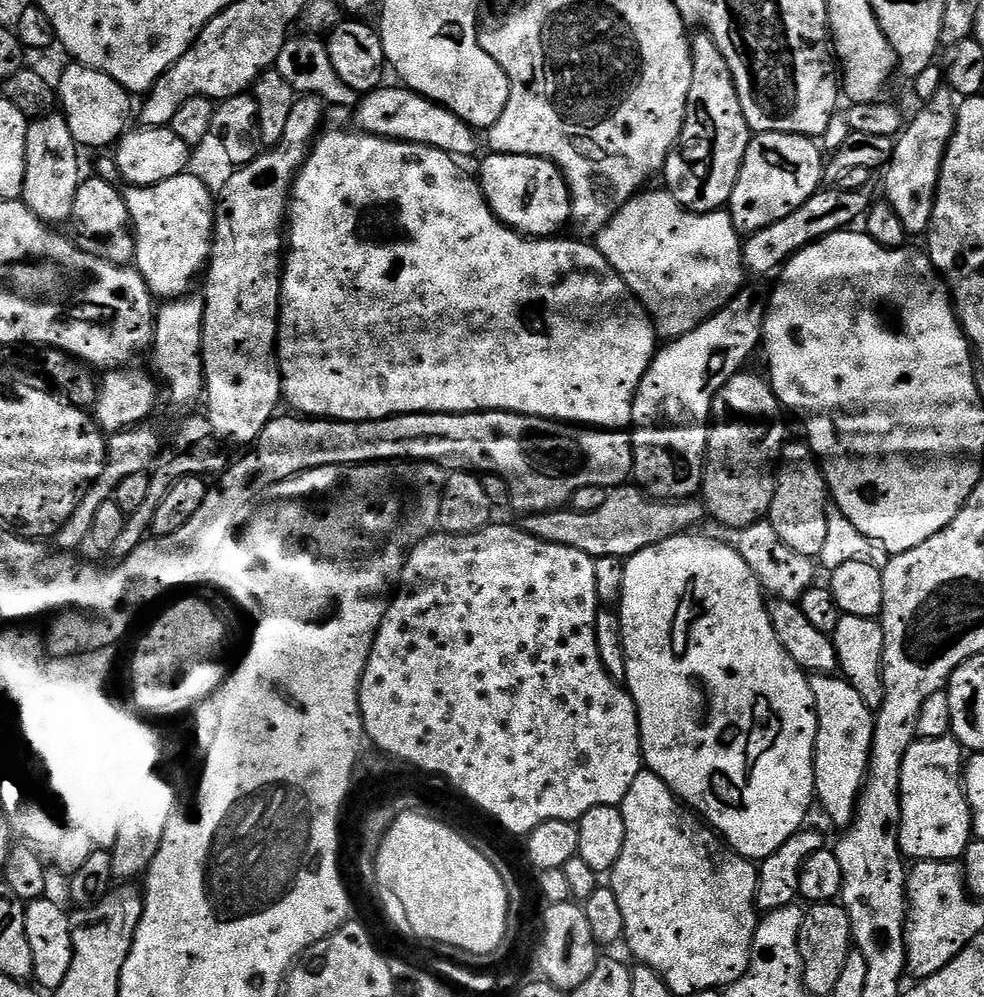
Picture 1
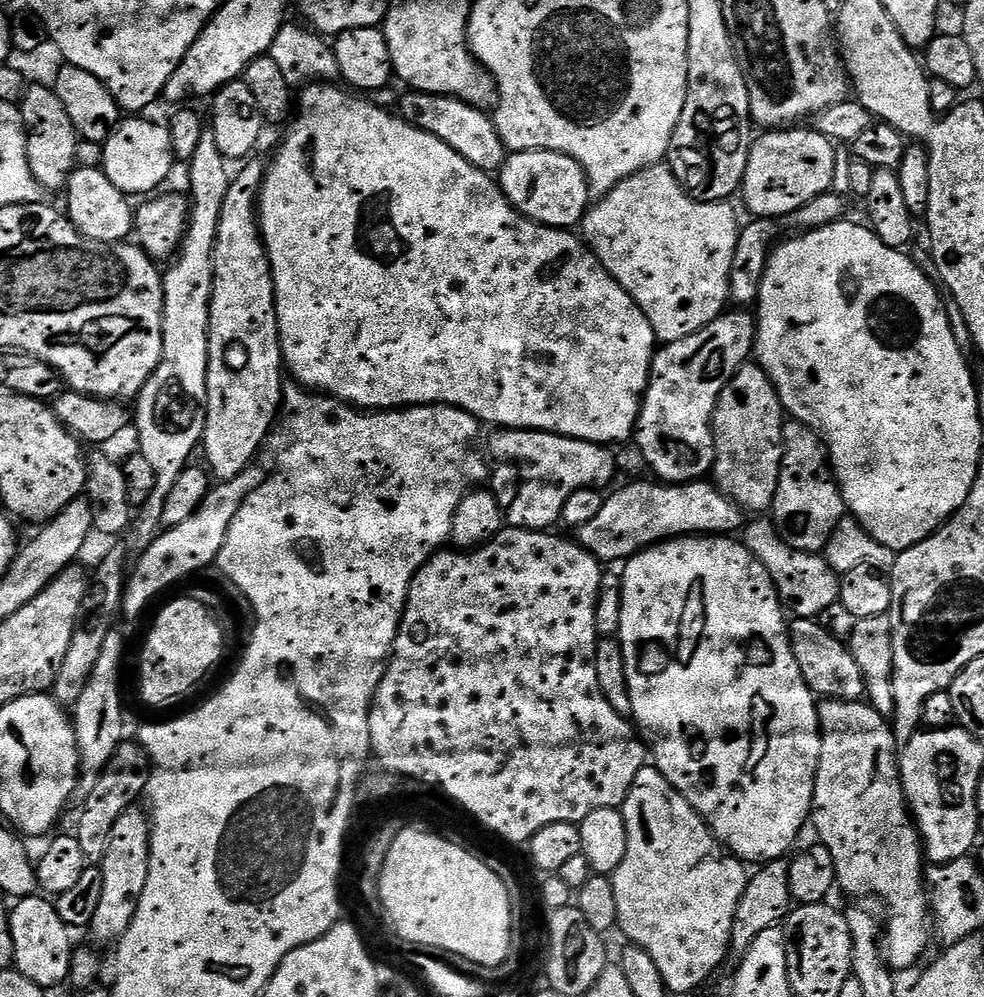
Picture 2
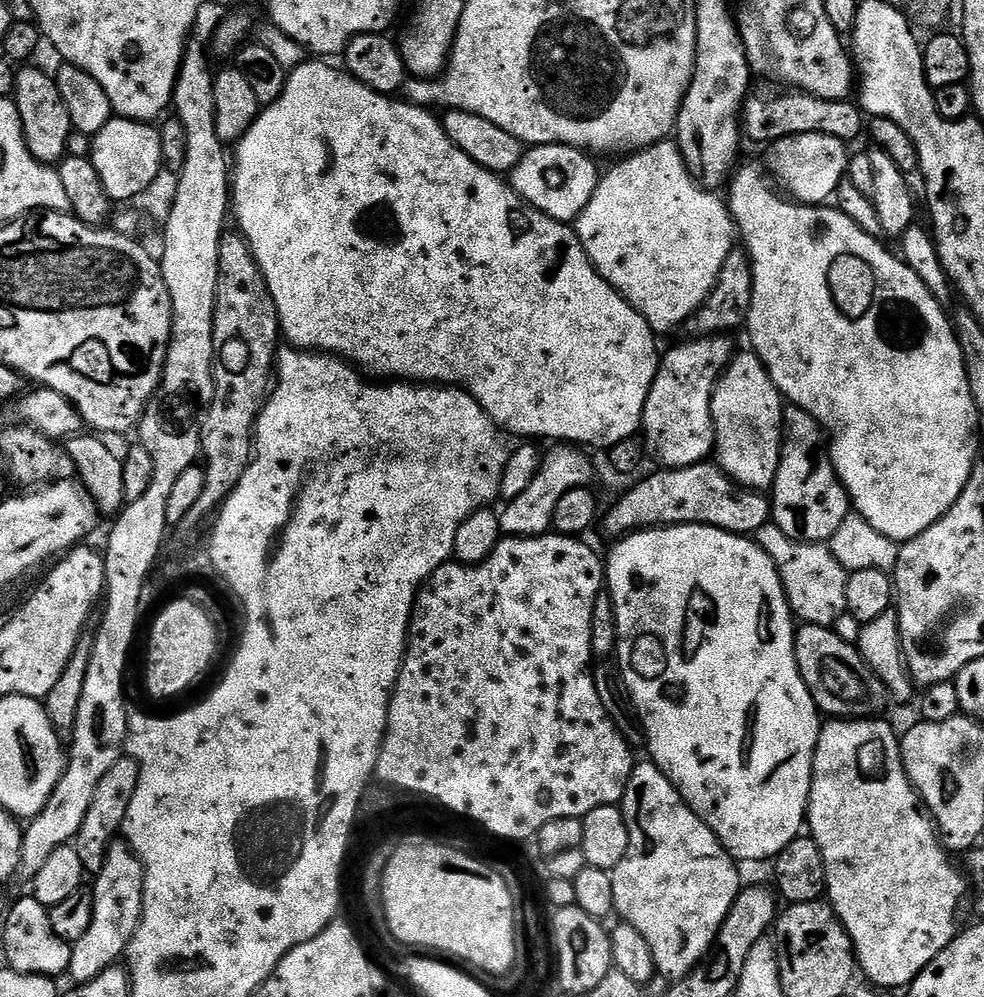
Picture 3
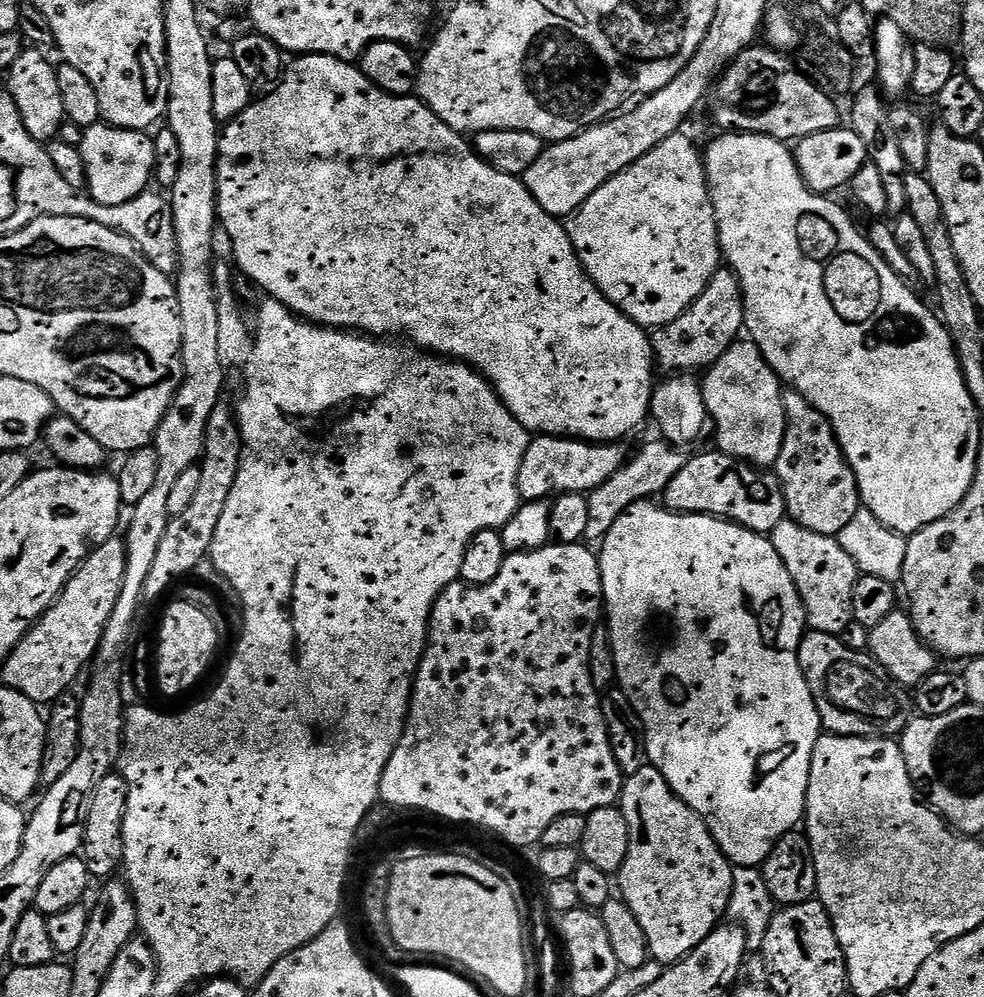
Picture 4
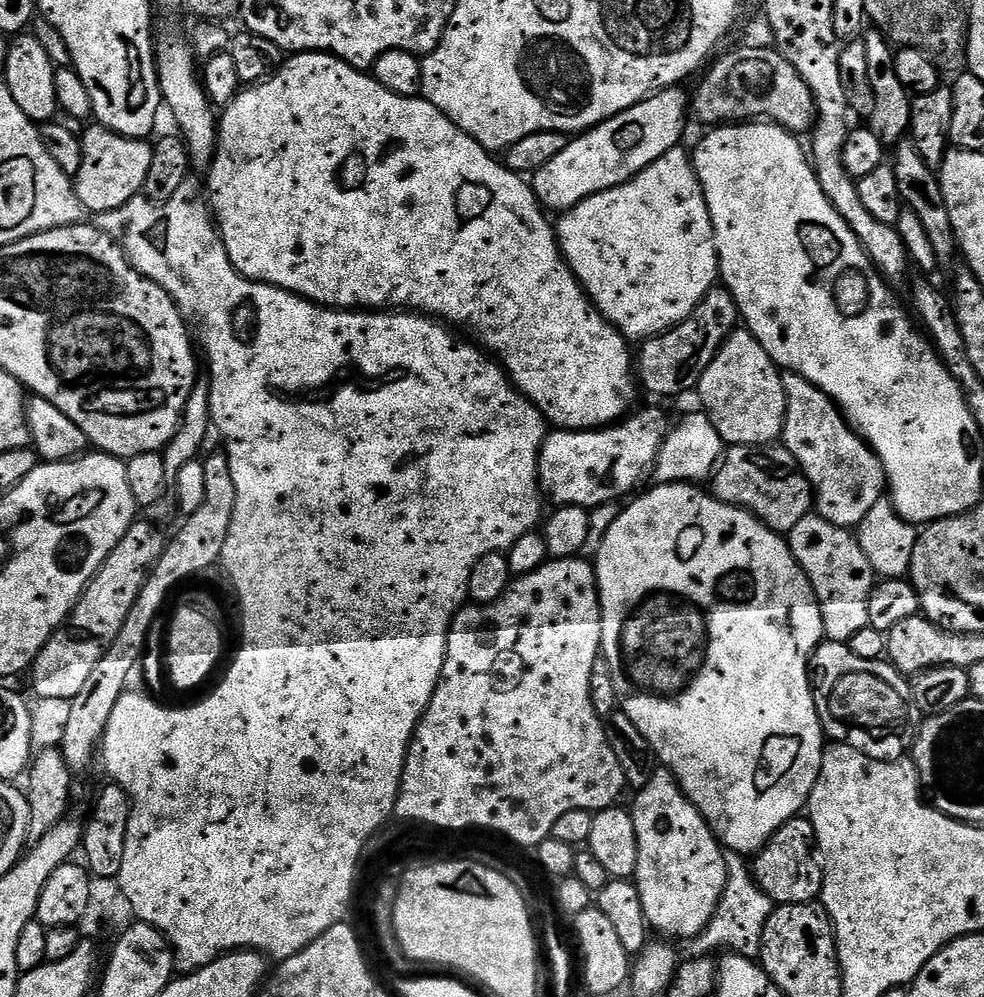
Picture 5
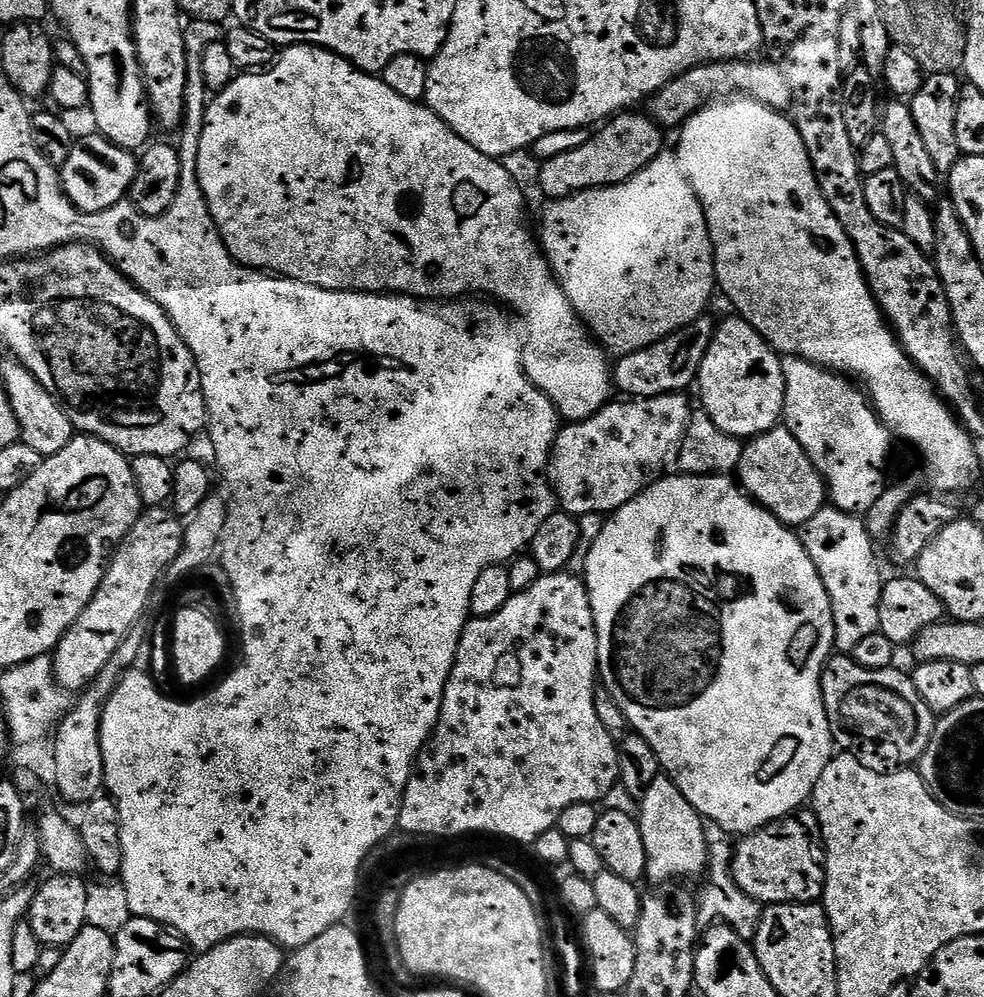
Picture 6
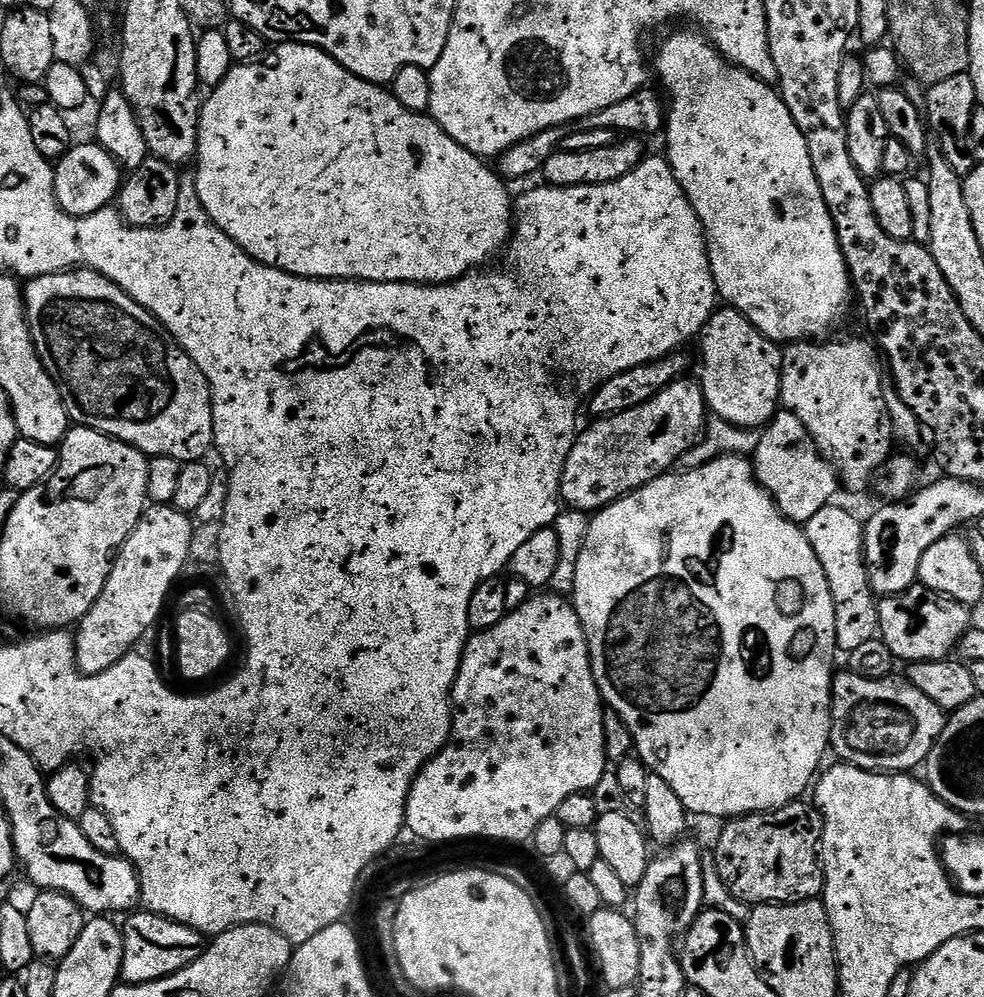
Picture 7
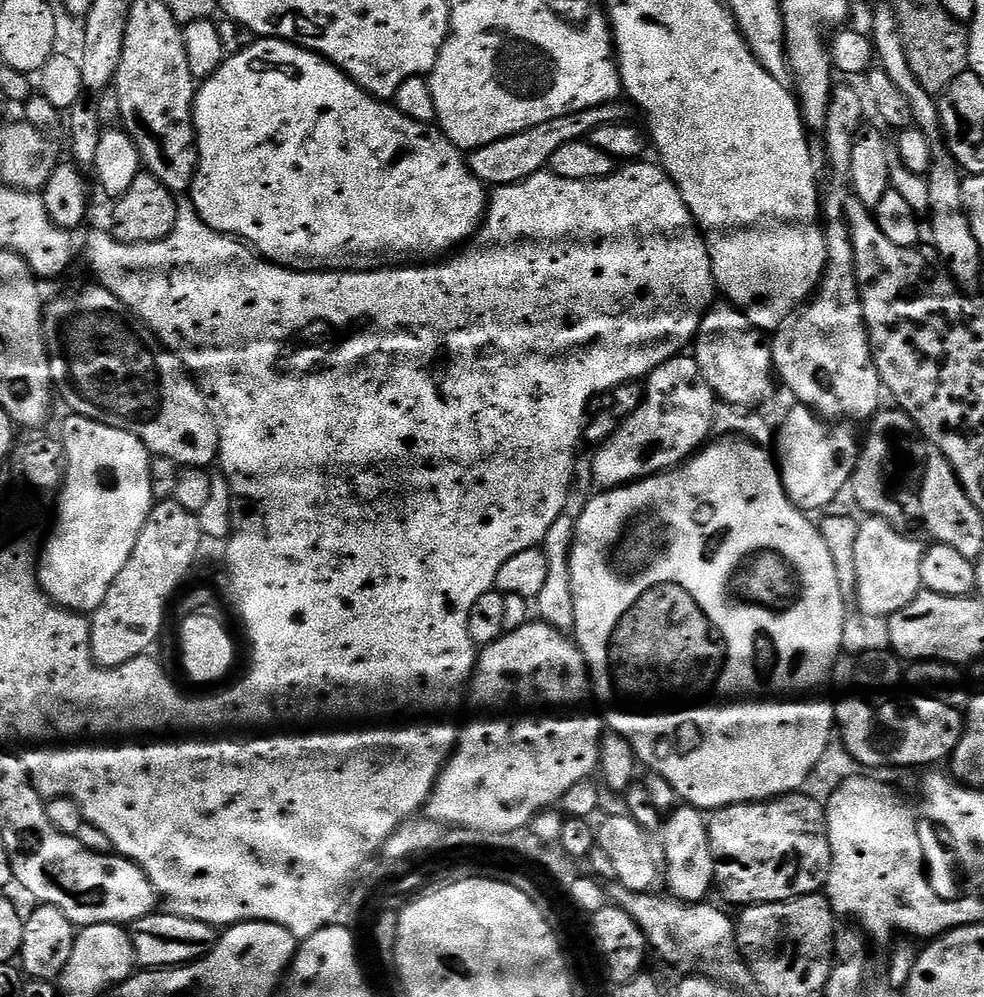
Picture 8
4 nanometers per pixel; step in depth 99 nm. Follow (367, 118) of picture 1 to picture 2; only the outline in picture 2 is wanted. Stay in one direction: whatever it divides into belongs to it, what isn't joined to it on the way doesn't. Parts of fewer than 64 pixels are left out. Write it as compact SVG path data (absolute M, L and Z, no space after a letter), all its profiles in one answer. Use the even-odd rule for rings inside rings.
M411 90L405 93L400 100L399 115L414 126L434 134L434 138L442 138L442 142L446 142L450 150L462 154L462 158L466 158L466 162L470 162L478 170L489 174L499 173L510 153L498 134L495 119L485 109L455 100L453 96L435 96L429 92Z

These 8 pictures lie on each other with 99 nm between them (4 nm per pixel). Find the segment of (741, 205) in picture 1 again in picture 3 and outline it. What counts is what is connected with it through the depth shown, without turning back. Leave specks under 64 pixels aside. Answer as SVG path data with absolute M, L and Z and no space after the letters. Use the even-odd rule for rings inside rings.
M798 134L797 136L787 136L781 140L771 141L768 152L768 168L767 171L772 171L771 179L781 184L785 188L783 191L787 193L793 201L801 204L811 204L813 206L824 206L829 203L828 200L836 192L836 187L846 180L846 173L848 171L848 162L850 159L849 145L845 141L838 138L830 138L830 134Z

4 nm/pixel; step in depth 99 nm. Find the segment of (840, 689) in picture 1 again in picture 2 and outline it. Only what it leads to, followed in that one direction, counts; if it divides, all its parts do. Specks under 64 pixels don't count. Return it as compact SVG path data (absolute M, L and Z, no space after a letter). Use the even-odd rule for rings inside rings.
M825 700L819 701L820 709L820 741L822 742L822 754L816 771L814 782L814 794L812 795L812 810L810 813L811 827L816 827L815 839L830 850L830 858L834 858L834 870L839 891L844 891L848 896L877 896L888 907L888 920L886 916L886 959L889 968L897 973L912 968L924 956L928 948L928 936L930 940L930 896L926 891L926 857L917 832L912 813L908 811L908 801L904 798L904 788L900 785L900 766L898 763L898 745L896 734L892 731L891 723L878 710L867 702L855 700Z

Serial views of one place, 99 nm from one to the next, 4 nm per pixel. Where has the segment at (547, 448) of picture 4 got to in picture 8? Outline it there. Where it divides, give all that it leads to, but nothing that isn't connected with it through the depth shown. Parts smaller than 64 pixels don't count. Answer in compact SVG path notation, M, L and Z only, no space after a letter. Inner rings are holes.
M681 354L658 366L646 377L646 391L640 405L625 420L620 421L620 426L612 437L593 451L596 452L592 456L592 480L597 484L595 487L607 490L635 484L647 476L666 472L669 468L685 463L713 435L712 419L717 403L716 393L706 382L698 362L691 355Z

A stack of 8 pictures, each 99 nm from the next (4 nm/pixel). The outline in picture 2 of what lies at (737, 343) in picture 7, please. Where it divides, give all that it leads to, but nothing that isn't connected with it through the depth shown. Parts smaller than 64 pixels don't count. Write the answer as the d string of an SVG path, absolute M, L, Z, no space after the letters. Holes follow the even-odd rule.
M759 363L742 365L729 378L716 403L712 415L712 443L716 446L716 487L749 513L767 513L774 502L785 423L786 413L780 405L776 388Z

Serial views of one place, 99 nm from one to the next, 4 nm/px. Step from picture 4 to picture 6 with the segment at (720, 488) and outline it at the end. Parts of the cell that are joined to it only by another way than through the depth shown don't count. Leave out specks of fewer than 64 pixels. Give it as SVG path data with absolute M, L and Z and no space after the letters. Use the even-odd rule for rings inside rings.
M783 426L771 428L761 436L751 437L743 445L741 460L734 469L739 487L747 492L757 504L789 526L810 522L814 514L826 504L826 485L823 476L810 462L806 450Z

